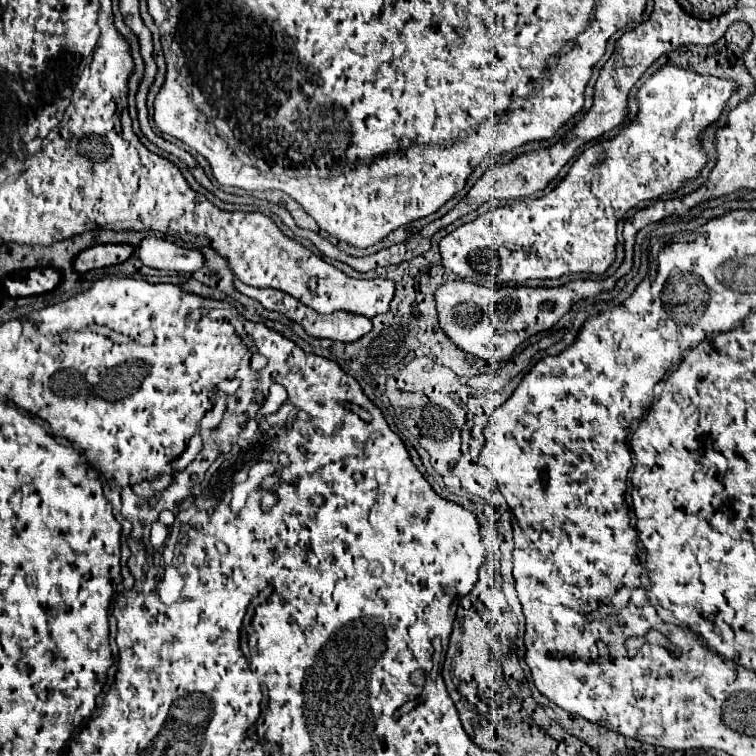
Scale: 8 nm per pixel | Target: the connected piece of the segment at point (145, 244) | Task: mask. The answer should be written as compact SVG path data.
M143 238L139 246L133 248L133 256L137 256L145 266L155 270L173 270L173 272L195 272L203 266L203 256L197 250L181 248L163 238Z

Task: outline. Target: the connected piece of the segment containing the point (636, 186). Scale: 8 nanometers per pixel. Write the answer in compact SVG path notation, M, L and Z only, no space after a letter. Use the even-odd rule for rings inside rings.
M667 62L663 68L659 68L637 92L637 100L639 100L639 112L635 116L635 120L629 122L629 126L625 126L615 138L607 140L607 142L601 142L597 146L589 146L585 148L585 152L573 162L571 170L567 172L567 176L545 196L541 198L531 198L531 200L521 200L521 202L511 202L511 204L505 204L505 206L499 206L495 210L489 210L485 214L481 214L479 218L475 218L473 222L467 222L459 228L455 228L451 234L447 234L441 242L439 242L439 250L441 250L441 258L443 258L443 266L449 268L451 272L455 272L457 276L461 278L471 278L479 284L485 284L485 286L493 286L493 284L523 284L527 280L535 280L535 278L561 278L565 274L603 274L615 260L615 246L617 246L617 236L615 236L615 226L617 222L625 216L625 212L629 208L635 208L639 202L645 202L645 200L657 200L661 194L667 194L667 192L675 192L679 188L683 188L685 184L689 184L691 180L695 180L701 170L705 168L707 164L707 150L701 146L701 134L703 130L717 122L727 100L731 98L733 92L739 90L739 84L733 82L733 80L725 80L725 78L717 78L717 76L711 76L711 74L697 74L697 72L691 72L691 70L685 70L673 62ZM495 262L499 262L499 268L497 272L493 272L493 266Z

